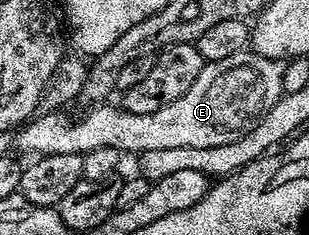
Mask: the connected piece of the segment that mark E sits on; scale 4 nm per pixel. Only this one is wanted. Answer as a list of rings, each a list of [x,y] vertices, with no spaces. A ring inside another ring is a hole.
[[[253,49],[241,50],[238,54],[226,57],[224,60],[205,63],[196,76],[192,88],[180,96],[180,100],[172,100],[164,108],[160,108],[151,114],[133,114],[123,110],[121,105],[94,104],[89,107],[87,114],[79,118],[67,118],[64,112],[42,112],[31,117],[17,131],[18,146],[22,150],[31,150],[34,156],[54,153],[86,154],[90,149],[108,145],[121,152],[135,150],[159,150],[160,148],[216,148],[220,144],[228,144],[240,136],[244,136],[254,125],[282,99],[284,87],[282,87],[283,63],[277,58],[265,58],[254,53]]]

